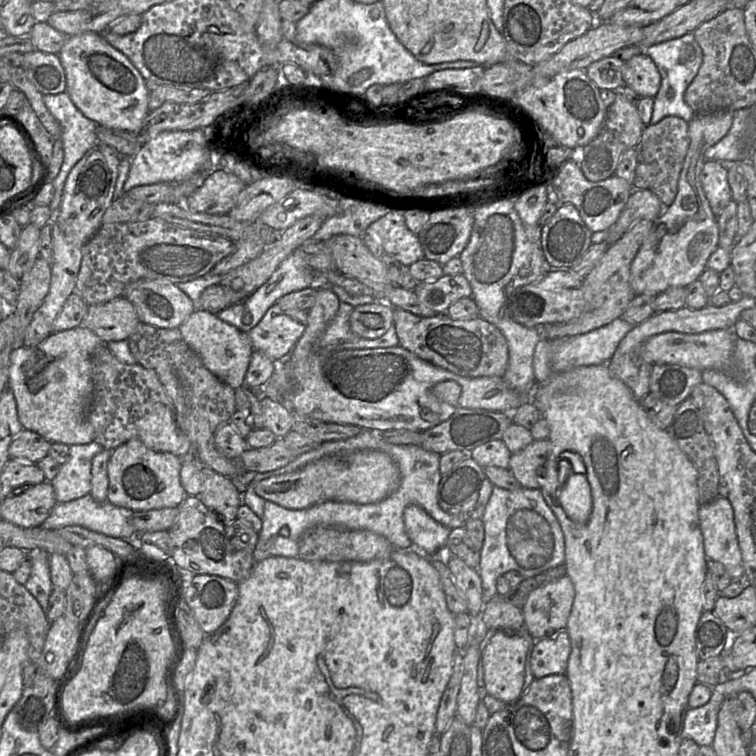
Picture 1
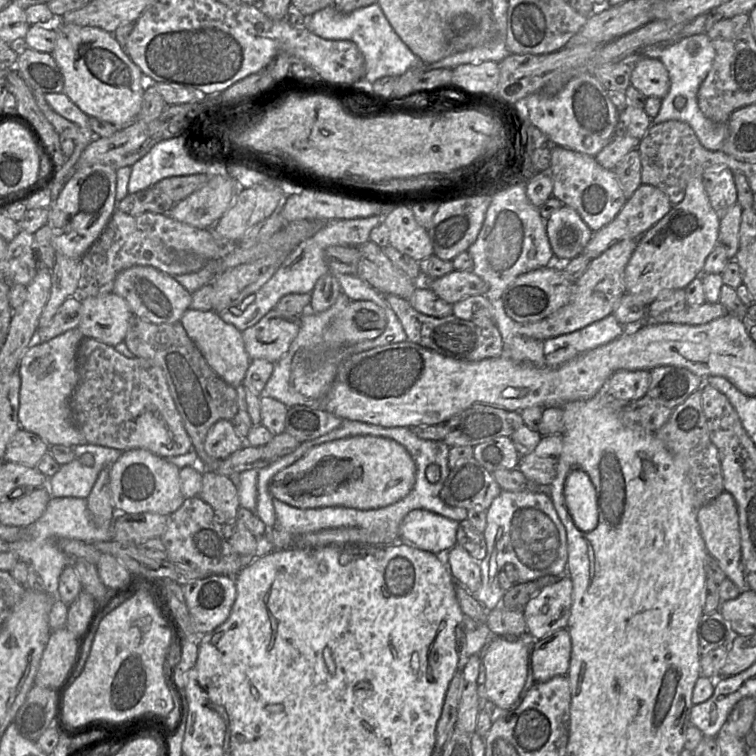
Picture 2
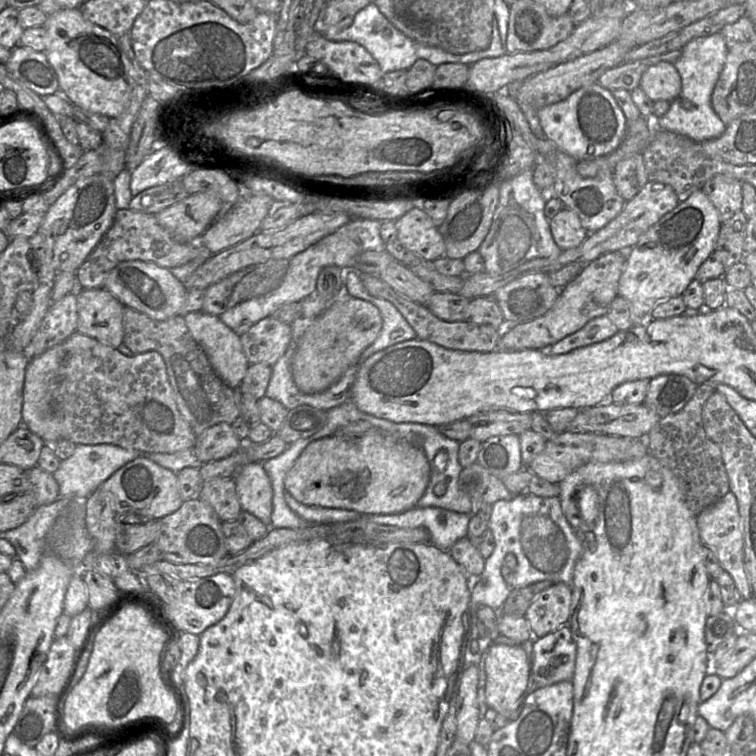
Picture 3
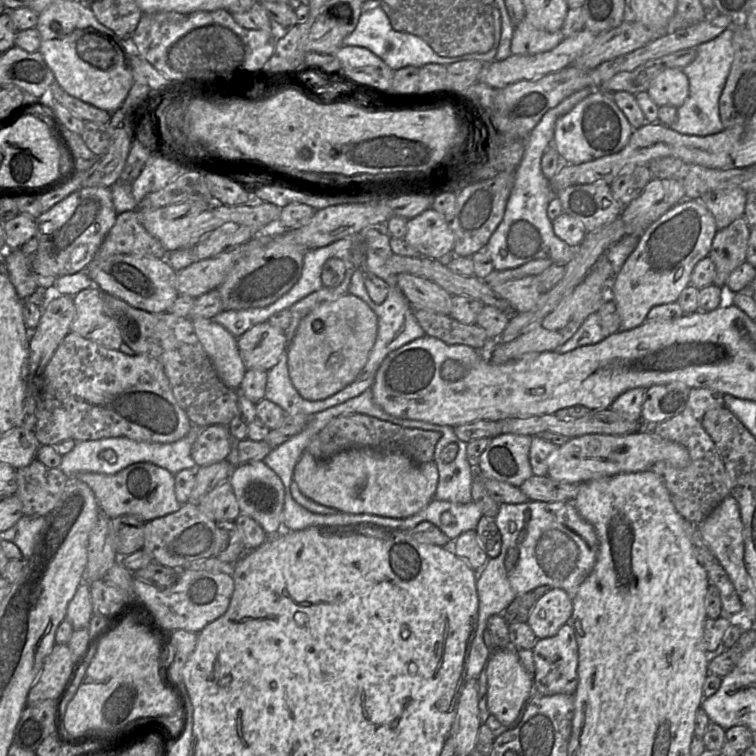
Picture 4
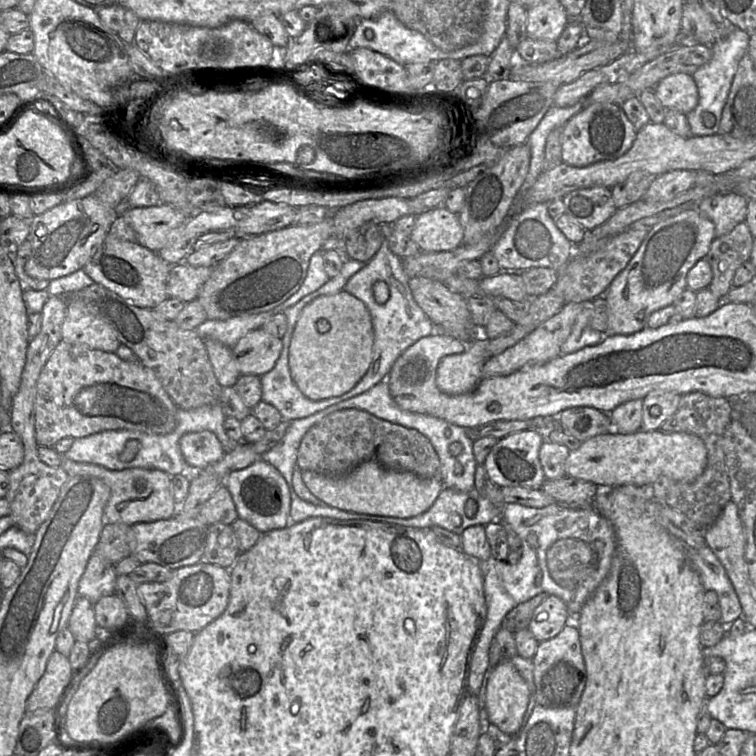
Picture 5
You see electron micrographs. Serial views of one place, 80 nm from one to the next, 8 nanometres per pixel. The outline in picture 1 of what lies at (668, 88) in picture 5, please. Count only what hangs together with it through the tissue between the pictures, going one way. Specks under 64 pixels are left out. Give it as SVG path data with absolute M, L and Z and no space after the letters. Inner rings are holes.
M643 51L625 61L622 77L626 86L641 97L654 98L661 85L661 75L654 61Z

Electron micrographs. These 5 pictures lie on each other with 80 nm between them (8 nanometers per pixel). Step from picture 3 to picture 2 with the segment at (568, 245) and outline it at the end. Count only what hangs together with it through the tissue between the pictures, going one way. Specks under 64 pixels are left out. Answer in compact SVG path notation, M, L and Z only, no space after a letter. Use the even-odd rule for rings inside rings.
M566 205L551 214L546 221L546 233L558 263L566 263L579 256L593 234L578 212Z

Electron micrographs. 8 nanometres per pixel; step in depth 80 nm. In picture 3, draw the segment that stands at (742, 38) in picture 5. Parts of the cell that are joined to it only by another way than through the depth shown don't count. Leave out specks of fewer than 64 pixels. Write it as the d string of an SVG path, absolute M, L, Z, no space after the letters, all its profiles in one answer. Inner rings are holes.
M720 32L694 38L681 49L681 56L673 63L681 77L680 96L670 102L669 110L662 117L653 119L655 128L684 135L695 142L715 139L724 133L727 126L713 110L711 96L726 55L726 43Z

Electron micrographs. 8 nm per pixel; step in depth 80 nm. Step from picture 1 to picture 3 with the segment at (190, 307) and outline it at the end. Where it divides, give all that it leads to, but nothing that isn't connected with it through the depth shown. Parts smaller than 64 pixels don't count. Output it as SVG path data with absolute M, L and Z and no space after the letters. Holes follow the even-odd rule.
M142 260L120 262L107 275L103 288L112 293L124 306L158 321L179 315L188 292L188 289L171 273L170 269Z

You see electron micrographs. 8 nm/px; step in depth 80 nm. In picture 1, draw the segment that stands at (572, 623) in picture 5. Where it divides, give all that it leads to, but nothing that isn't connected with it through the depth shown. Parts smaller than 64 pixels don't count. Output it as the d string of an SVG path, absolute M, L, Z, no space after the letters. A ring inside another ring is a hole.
M565 630L536 639L530 653L534 678L540 679L548 675L565 674L570 652L571 642Z

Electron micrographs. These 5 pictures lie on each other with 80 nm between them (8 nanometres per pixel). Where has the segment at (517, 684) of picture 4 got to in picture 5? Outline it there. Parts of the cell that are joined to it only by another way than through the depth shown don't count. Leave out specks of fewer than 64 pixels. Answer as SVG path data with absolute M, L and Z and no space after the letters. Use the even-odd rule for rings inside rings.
M508 659L489 668L486 677L485 709L489 722L515 736L524 726L531 691Z

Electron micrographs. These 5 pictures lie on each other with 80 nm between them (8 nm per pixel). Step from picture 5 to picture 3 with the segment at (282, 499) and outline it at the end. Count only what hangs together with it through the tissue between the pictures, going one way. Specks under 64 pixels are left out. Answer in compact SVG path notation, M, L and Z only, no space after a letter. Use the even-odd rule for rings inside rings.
M251 462L239 470L236 493L242 510L270 526L273 511L273 487L261 462Z

